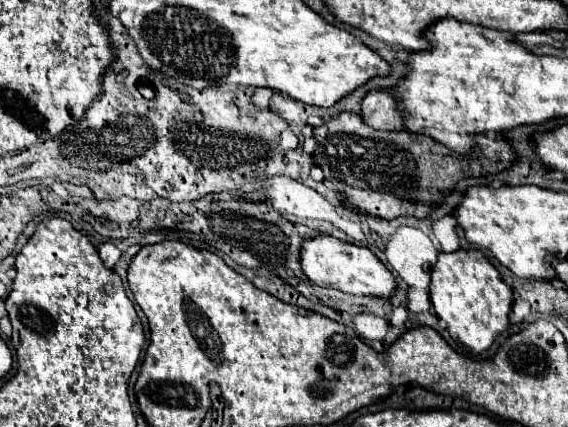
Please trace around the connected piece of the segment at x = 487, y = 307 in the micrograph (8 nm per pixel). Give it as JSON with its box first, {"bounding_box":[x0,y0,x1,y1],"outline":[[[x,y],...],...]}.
{"bounding_box":[430,250,514,354],"outline":[[[480,250],[440,252],[438,262],[430,270],[430,300],[436,316],[446,322],[450,336],[470,348],[474,354],[486,352],[498,334],[510,328],[510,312],[514,290],[502,280],[500,272],[482,256]]]}

